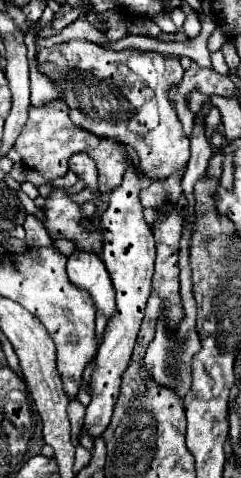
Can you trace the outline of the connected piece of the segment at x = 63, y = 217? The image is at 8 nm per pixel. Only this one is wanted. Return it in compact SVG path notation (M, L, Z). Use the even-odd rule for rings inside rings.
M54 188L46 200L46 220L44 226L52 238L70 238L76 242L76 250L86 252L102 252L102 234L98 220L92 220L96 232L86 232L80 222L86 220L80 212L80 204L72 202L66 190Z

